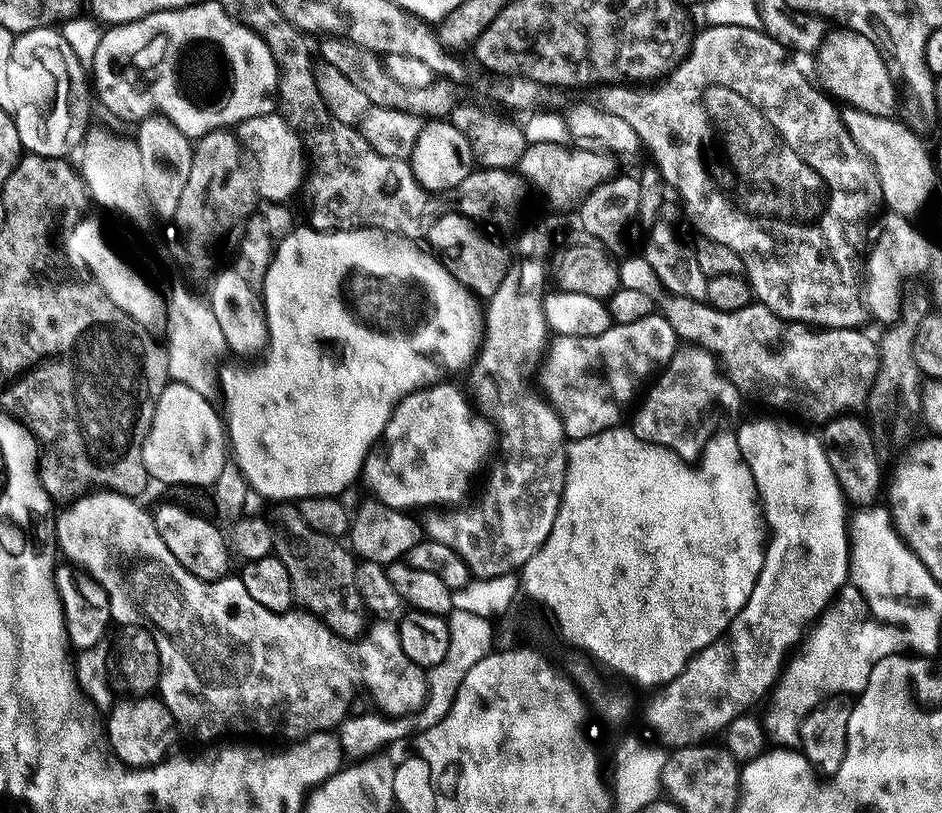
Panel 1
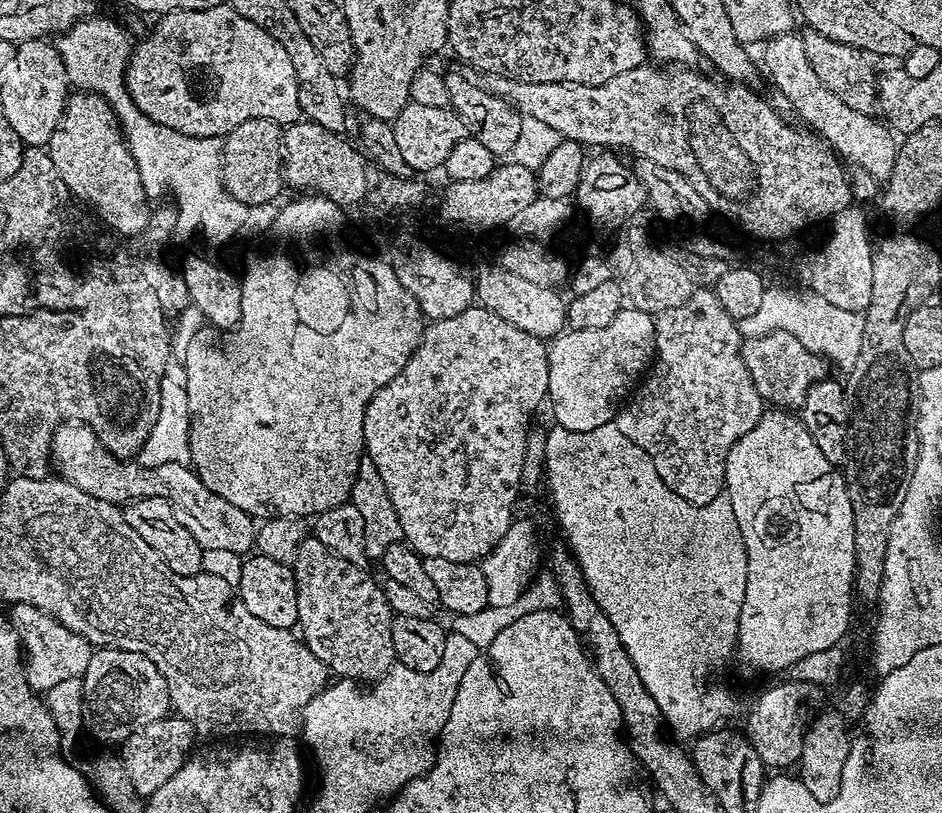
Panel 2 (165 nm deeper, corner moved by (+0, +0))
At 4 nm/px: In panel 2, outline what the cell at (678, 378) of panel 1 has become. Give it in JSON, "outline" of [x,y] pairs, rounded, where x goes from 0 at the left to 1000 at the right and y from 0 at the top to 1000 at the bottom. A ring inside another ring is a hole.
{"outline":[[[740,353],[727,374],[700,385],[695,396],[699,442],[652,519],[660,534],[692,561],[715,608],[734,620],[755,620],[765,614],[770,604],[775,554],[786,539],[805,524],[813,506],[813,488],[801,470],[800,458],[787,438],[787,429],[781,426],[773,428],[776,418],[787,417],[787,400],[772,384],[755,353]]]}

